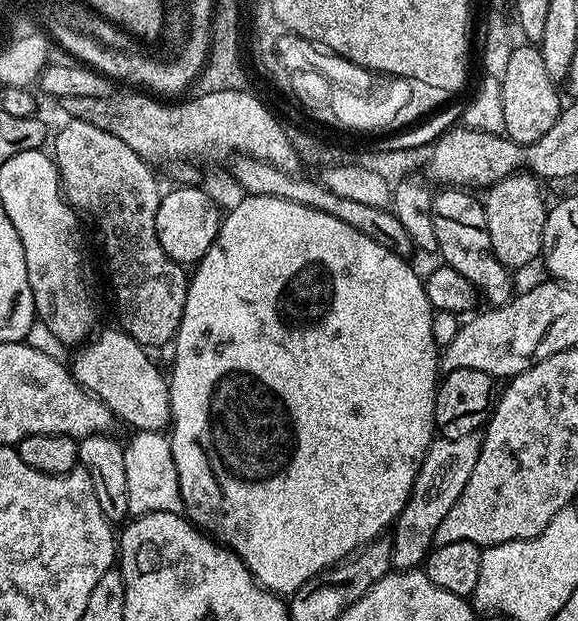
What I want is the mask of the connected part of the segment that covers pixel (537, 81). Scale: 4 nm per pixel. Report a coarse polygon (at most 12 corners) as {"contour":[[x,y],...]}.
{"contour":[[538,45],[513,52],[503,134],[533,144],[557,124],[560,87]]}

